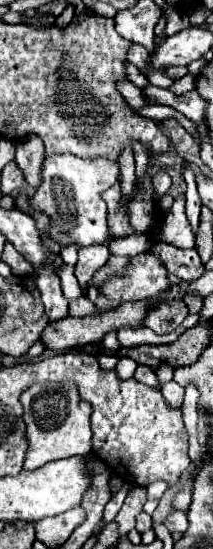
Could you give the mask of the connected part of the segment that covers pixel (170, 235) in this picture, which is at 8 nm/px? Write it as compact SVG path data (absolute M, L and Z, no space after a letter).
M180 194L180 198L174 200L172 208L164 214L158 238L178 248L194 248L194 234L184 214L184 200L186 200L185 195Z

